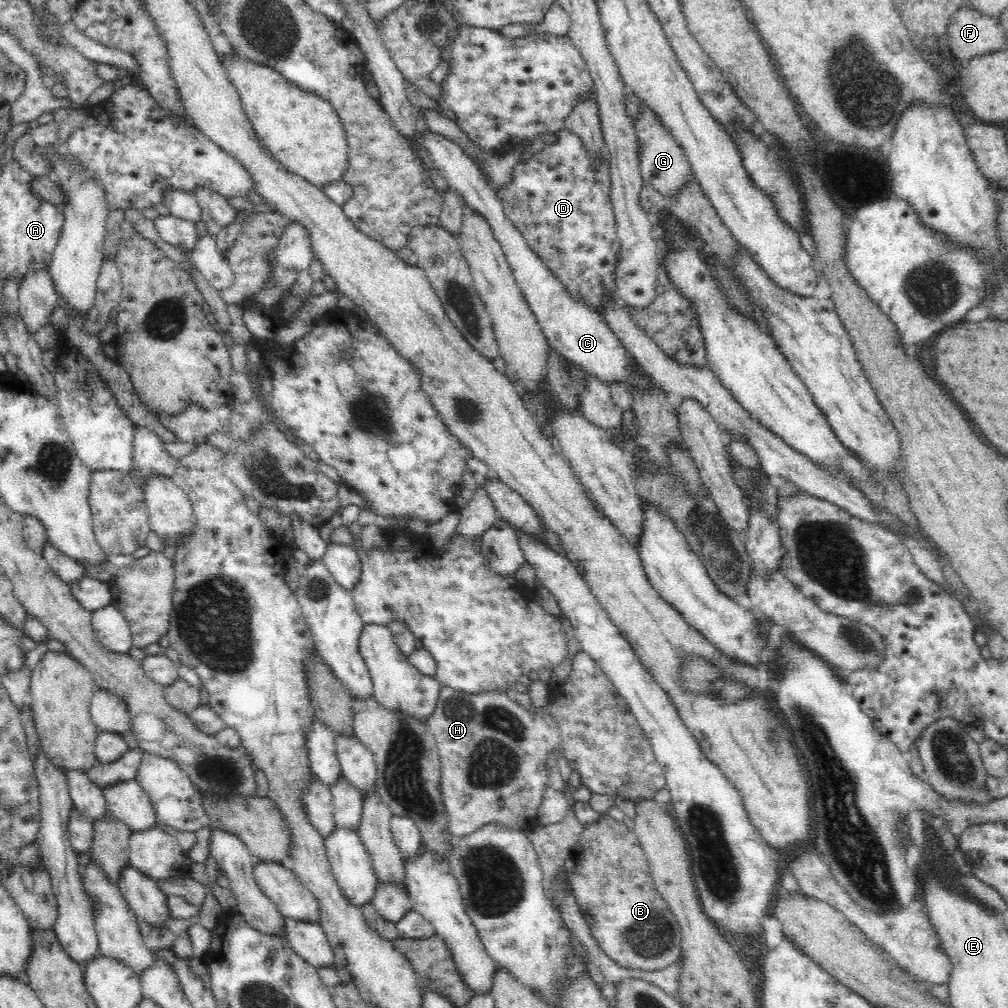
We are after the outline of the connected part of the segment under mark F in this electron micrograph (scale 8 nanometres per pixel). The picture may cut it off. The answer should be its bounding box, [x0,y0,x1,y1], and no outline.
[947,5,1005,64]

